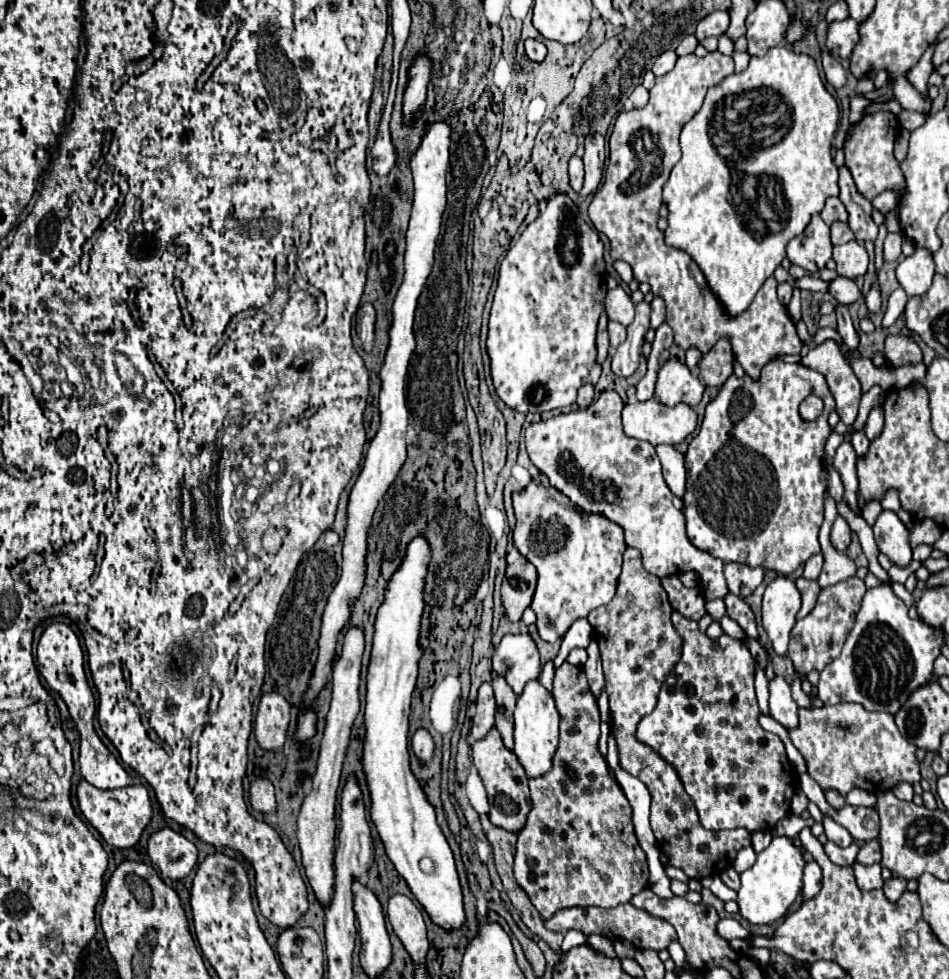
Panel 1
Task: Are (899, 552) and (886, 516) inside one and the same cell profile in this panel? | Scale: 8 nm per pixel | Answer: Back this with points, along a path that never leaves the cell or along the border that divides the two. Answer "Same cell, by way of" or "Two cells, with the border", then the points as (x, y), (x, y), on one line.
Same cell, by way of (896, 528)

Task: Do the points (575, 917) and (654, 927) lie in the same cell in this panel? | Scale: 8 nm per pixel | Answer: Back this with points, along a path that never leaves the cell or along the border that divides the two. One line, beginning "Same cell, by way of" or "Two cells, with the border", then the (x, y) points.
Same cell, by way of (613, 928)

